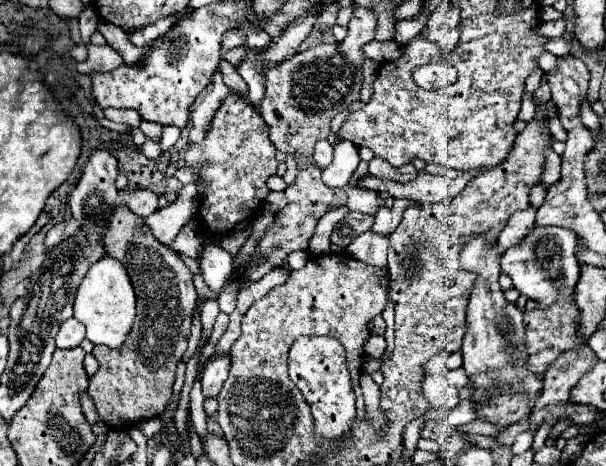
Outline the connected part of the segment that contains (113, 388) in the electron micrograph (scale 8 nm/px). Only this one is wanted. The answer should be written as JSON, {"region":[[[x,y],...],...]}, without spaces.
{"region":[[[124,203],[114,209],[104,245],[110,257],[124,263],[136,291],[138,313],[120,349],[94,345],[92,353],[100,369],[90,377],[88,395],[96,405],[96,413],[108,427],[128,429],[140,419],[160,417],[170,403],[176,363],[186,351],[198,293],[180,255],[162,245],[144,219],[128,211]]]}

